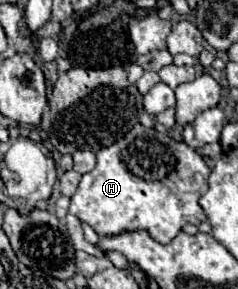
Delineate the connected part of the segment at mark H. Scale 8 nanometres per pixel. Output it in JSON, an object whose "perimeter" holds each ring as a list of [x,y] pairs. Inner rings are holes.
{"perimeter":[[[136,124],[122,140],[100,150],[96,158],[96,168],[82,176],[78,190],[70,200],[70,214],[90,224],[98,236],[118,236],[124,232],[146,230],[156,242],[168,244],[186,224],[200,226],[206,220],[198,198],[208,190],[211,169],[188,144],[174,142],[156,128],[144,128],[142,124]]]}

